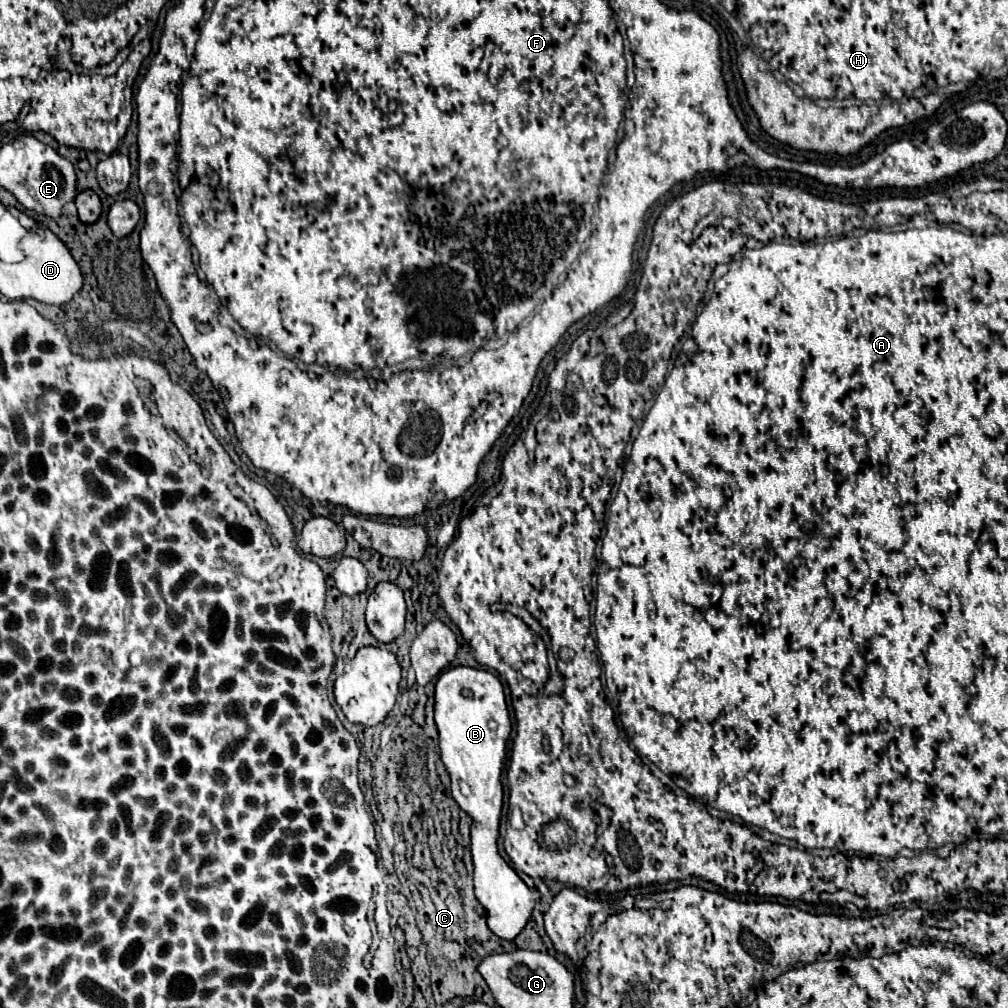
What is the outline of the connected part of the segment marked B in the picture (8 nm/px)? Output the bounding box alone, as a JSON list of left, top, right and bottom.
[434,667,534,939]

